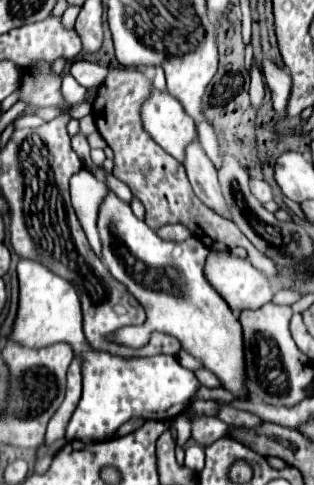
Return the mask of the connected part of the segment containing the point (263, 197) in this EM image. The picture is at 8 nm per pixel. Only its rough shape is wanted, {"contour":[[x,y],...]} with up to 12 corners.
{"contour":[[250,178],[250,190],[260,202],[272,200],[272,188],[262,178]]}

